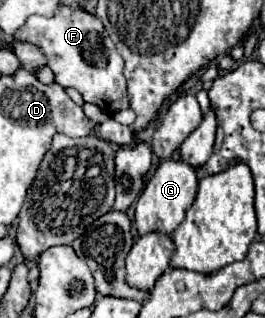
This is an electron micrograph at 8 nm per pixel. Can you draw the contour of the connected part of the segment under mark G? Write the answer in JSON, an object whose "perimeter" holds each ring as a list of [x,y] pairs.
{"perimeter":[[[167,158],[163,160],[155,174],[149,178],[145,190],[141,192],[137,204],[135,204],[135,228],[139,234],[147,234],[147,232],[167,232],[171,234],[183,220],[185,220],[185,212],[191,208],[191,204],[195,202],[195,194],[197,194],[197,168],[183,162],[183,160],[175,160],[175,158]]]}

